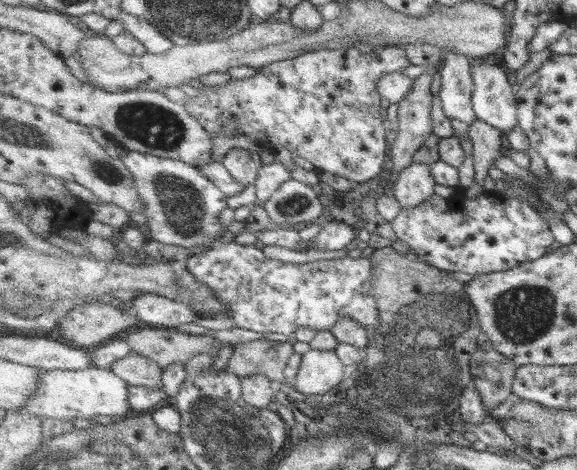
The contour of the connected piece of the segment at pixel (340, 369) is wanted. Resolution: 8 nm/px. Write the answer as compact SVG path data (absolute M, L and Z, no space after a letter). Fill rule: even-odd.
M310 349L302 356L294 377L294 388L304 395L324 395L330 389L342 389L349 369L334 351Z

